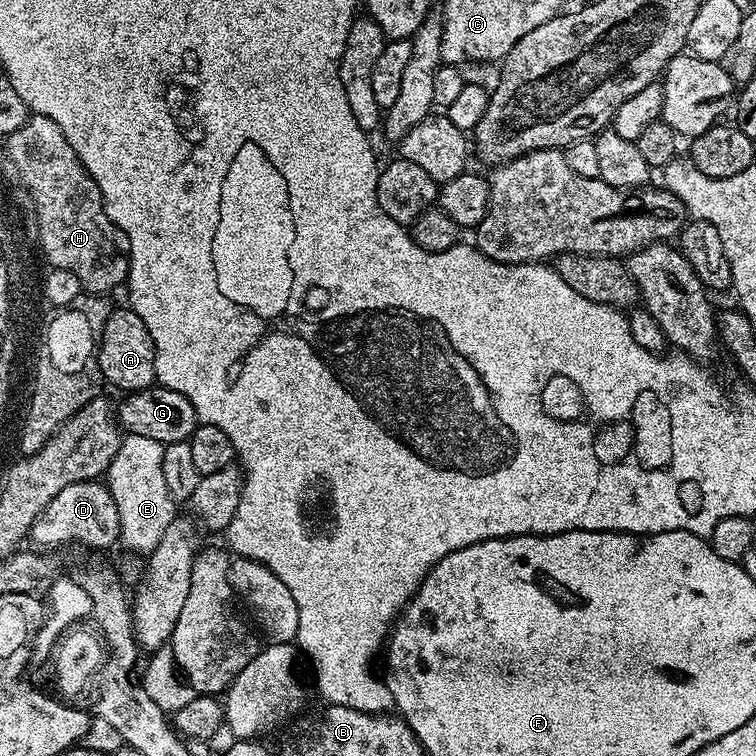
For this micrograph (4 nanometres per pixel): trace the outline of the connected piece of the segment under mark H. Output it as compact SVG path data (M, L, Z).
M29 115L27 122L18 130L14 130L6 138L8 144L8 156L12 159L14 167L20 171L32 200L36 203L36 232L40 235L40 248L44 256L49 260L52 268L70 270L78 278L81 289L88 294L108 294L111 288L116 288L128 279L128 255L130 254L130 242L118 226L106 214L104 199L86 166L74 154L74 146L66 142L66 134L58 130L50 118Z

